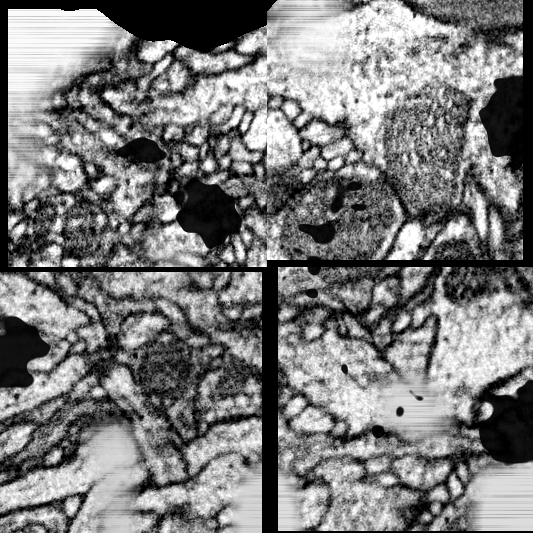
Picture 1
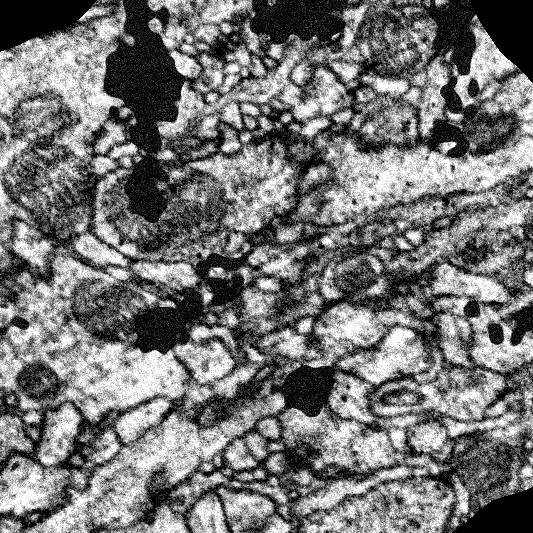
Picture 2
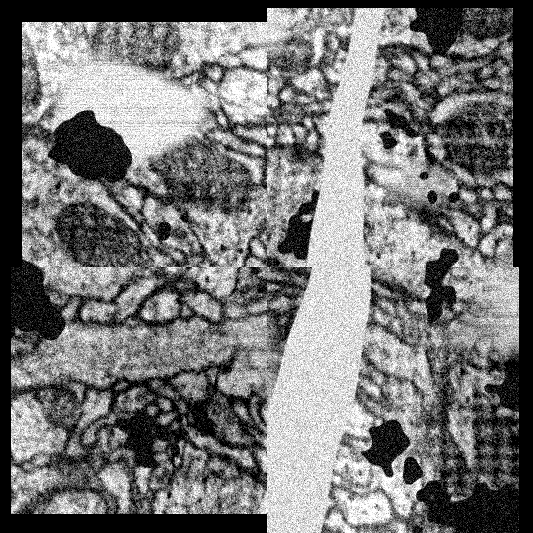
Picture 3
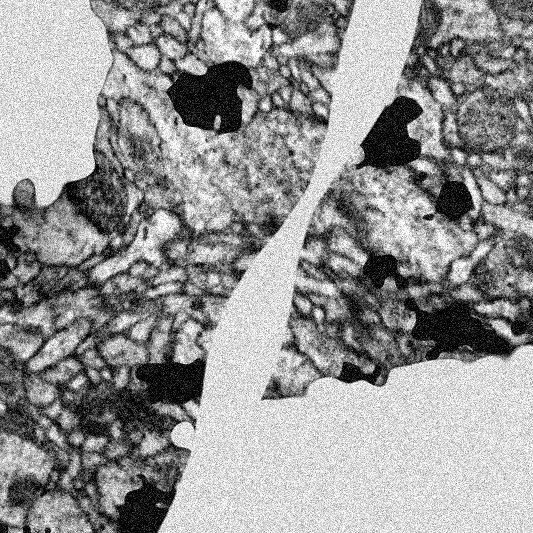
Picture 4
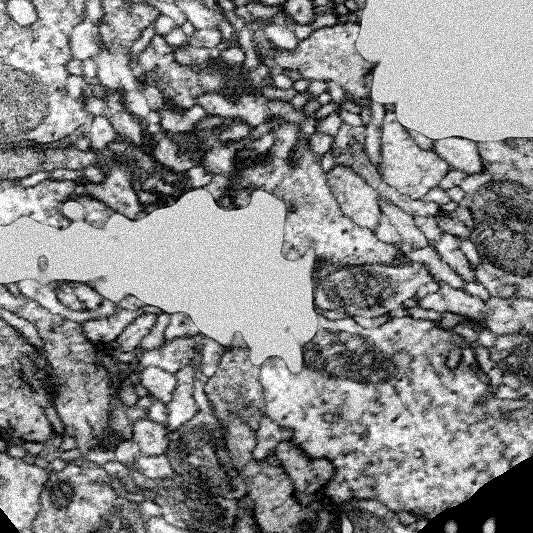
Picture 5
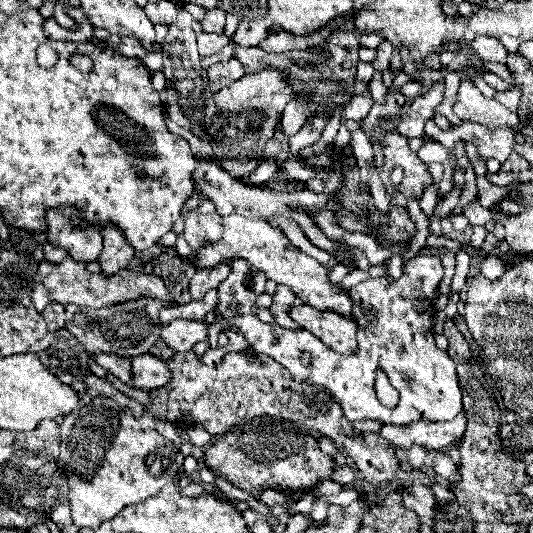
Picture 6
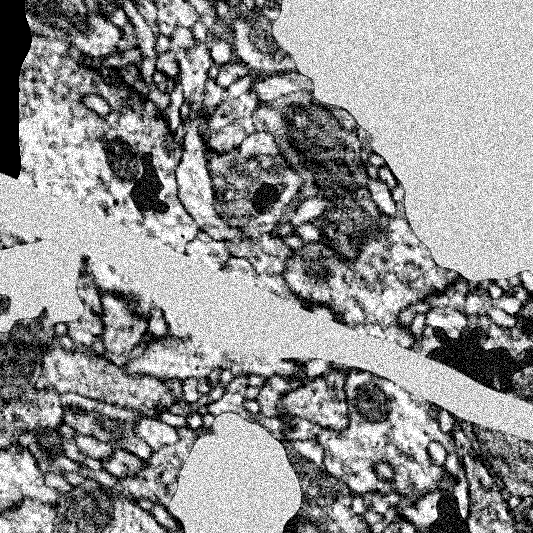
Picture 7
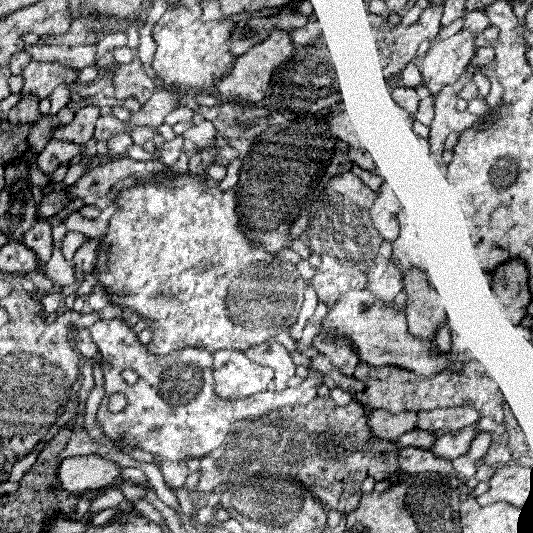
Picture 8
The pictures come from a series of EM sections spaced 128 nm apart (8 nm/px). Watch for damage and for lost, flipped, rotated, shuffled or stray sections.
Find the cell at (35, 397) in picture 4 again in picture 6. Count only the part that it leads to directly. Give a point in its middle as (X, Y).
(120, 367)

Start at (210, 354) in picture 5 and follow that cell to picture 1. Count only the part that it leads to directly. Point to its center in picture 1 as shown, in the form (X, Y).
(409, 352)

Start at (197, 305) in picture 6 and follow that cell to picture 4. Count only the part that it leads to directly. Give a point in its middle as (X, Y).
(63, 345)

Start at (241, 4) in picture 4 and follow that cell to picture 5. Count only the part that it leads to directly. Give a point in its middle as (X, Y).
(459, 152)

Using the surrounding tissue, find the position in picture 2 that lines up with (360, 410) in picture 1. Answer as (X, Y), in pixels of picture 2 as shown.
(274, 361)

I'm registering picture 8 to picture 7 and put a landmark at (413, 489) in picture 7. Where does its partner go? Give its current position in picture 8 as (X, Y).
(131, 457)

